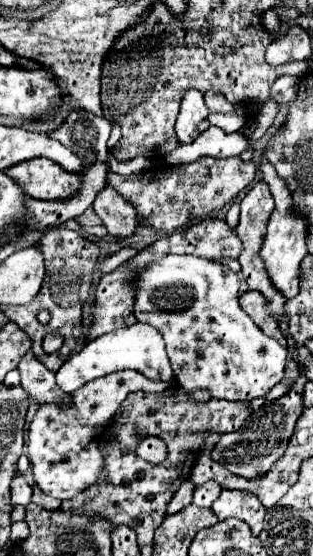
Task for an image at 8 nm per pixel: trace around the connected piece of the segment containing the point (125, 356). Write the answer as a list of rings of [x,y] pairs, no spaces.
[[[135,323],[131,327],[123,327],[123,329],[111,331],[109,335],[101,335],[101,337],[89,341],[79,353],[69,357],[59,367],[59,371],[55,375],[57,375],[57,385],[65,393],[73,393],[81,385],[89,383],[97,377],[105,377],[111,371],[117,373],[117,371],[123,371],[123,369],[139,371],[141,375],[145,375],[153,381],[169,381],[169,383],[175,381],[173,369],[171,369],[167,353],[165,353],[165,341],[163,341],[161,333],[147,323]]]

